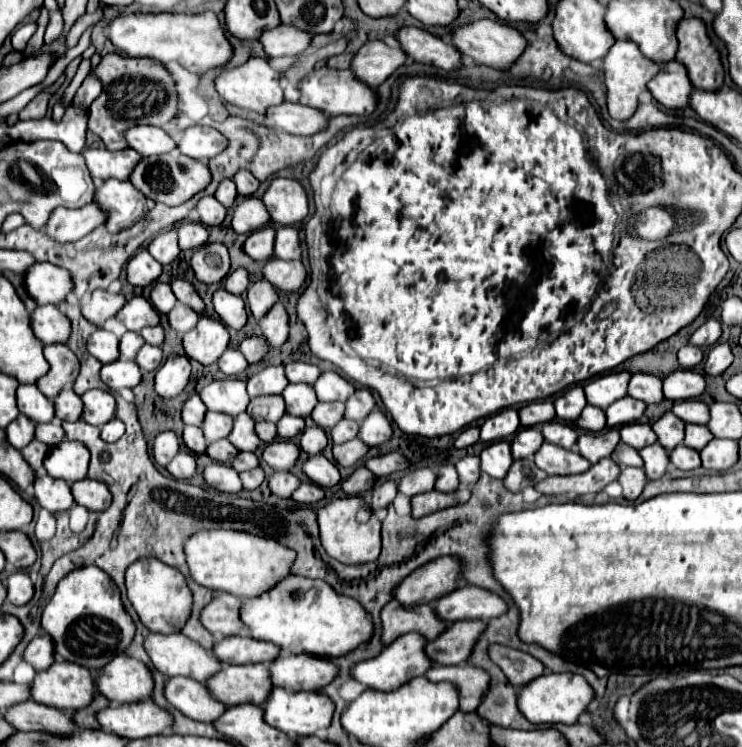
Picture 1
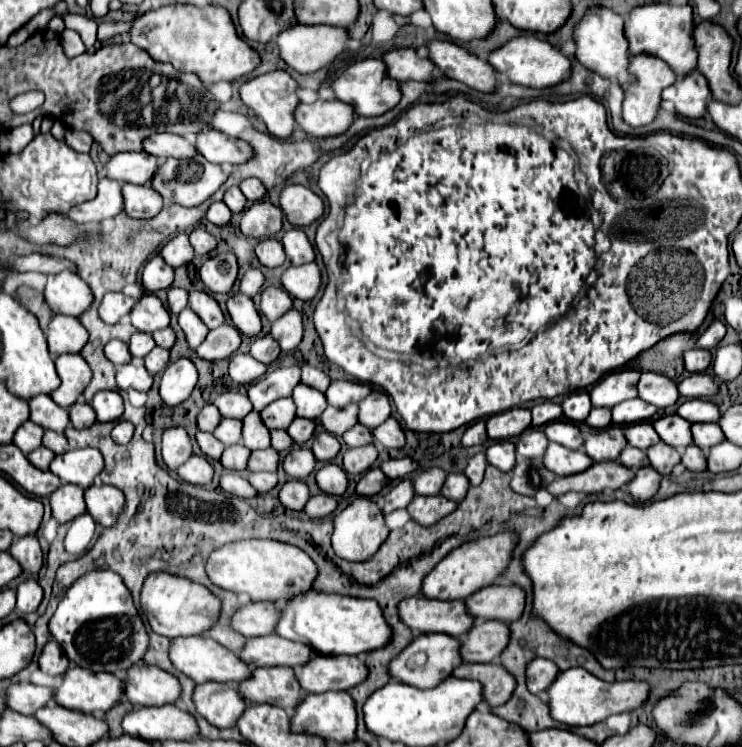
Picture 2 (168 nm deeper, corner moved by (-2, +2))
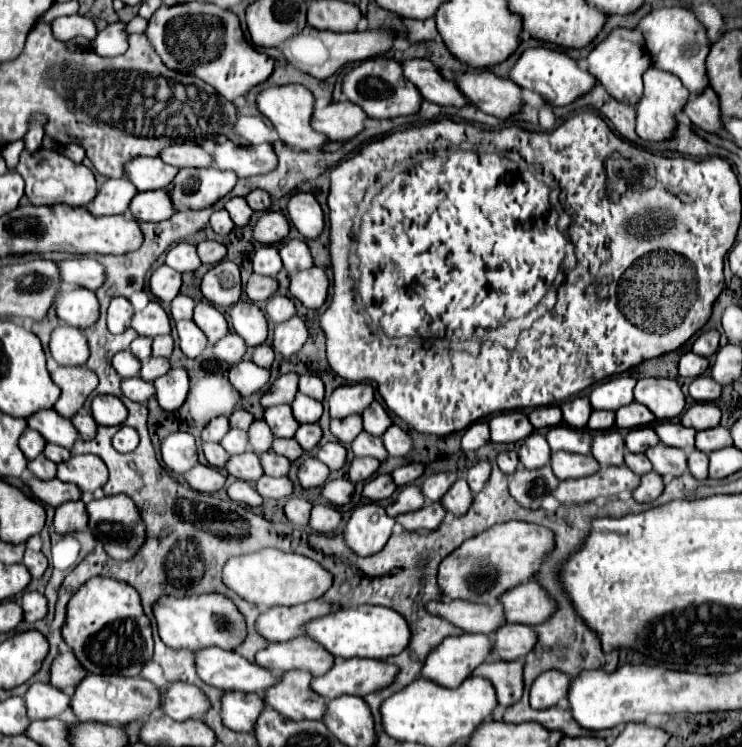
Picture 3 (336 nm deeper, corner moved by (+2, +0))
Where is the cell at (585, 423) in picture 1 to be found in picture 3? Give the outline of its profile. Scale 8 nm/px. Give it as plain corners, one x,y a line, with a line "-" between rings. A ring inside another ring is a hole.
592,410
592,416
588,420
588,428
590,430
610,430
610,428
614,428
614,414

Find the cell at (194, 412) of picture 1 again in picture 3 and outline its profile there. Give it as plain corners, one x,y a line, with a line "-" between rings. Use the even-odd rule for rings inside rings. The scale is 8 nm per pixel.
218,416
218,418
212,418
204,430
202,430
202,440
204,442
220,442
222,436
230,430
230,424
228,424
228,418
226,416

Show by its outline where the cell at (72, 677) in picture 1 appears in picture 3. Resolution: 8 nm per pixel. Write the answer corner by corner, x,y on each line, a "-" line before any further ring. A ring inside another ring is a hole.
86,674
84,680
74,688
70,708
74,710
80,722
106,722
124,726
132,720
144,720
154,710
160,708
160,690
148,680
142,678
124,678
124,676
94,676

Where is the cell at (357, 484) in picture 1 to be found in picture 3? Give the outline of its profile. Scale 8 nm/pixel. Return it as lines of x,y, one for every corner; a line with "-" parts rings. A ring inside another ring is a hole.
376,476
372,480
366,482
364,490
362,490
362,496
378,502
378,500
384,500
384,498
390,498
396,490
396,484
392,480
392,476

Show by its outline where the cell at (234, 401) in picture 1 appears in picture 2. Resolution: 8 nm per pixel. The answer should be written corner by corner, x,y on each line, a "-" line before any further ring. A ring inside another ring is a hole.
224,390
216,396
214,400
216,408
220,410
220,414
224,418
238,418
242,420
244,416
248,416
252,412
252,404
248,402
248,396
240,390

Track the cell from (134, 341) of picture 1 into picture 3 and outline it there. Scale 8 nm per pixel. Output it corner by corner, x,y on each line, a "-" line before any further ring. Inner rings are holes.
138,336
138,338
130,344
130,352
132,352
138,360
146,360
146,358
150,358
150,350
152,350
152,338

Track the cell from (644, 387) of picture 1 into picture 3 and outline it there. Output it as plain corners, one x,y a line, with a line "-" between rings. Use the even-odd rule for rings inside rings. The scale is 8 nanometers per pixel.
640,378
634,388
634,400
644,404
656,420
670,420
686,406
678,382
670,378

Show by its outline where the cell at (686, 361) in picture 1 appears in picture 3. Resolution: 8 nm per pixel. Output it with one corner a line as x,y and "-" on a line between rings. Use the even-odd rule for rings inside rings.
686,352
680,358
680,376
684,378
698,378
700,374
704,374
708,368
708,358
698,356
694,352

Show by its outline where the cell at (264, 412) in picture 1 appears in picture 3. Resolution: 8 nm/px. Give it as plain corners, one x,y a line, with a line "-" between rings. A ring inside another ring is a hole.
280,404
276,408
266,408
264,420
276,438
292,438
296,428
300,426
292,416
292,408
286,404

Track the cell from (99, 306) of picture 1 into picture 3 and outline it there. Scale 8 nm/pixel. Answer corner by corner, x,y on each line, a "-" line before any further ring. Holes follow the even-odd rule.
112,298
108,306
108,330
112,334
124,332
132,314
134,314
134,308
126,298

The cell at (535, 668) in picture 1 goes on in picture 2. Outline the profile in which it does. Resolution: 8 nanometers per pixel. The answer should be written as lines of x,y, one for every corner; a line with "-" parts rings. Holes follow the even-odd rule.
536,658
528,664
526,670
526,678
528,678
528,690
532,694
542,694
548,690
548,686
556,680
556,676
560,674
560,668
544,658

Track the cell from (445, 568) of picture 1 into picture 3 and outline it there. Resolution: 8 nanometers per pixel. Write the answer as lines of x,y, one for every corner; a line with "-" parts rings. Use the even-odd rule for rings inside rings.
504,522
488,528
486,532
466,540
452,554
448,554
438,566
438,586
446,600
468,600
478,604
494,604
500,592
528,582
542,556
552,548
552,532
538,524
528,522

